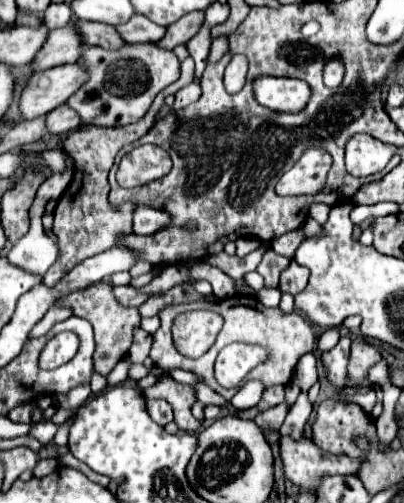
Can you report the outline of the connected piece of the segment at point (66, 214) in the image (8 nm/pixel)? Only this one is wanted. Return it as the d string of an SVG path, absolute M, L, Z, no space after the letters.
M188 57L180 65L178 81L168 85L154 99L144 121L134 123L130 127L120 127L120 129L102 129L102 127L94 127L94 125L92 127L82 125L62 141L62 149L66 149L70 153L70 157L74 159L74 177L70 181L68 189L62 193L62 197L56 205L56 211L54 211L52 233L56 235L58 245L60 245L60 259L48 269L42 283L46 283L48 287L58 285L58 281L62 277L66 277L66 273L74 265L82 263L86 257L92 257L96 253L102 253L102 251L114 247L122 237L132 233L132 215L134 215L134 209L138 209L138 205L134 205L134 201L124 201L122 205L110 205L108 171L110 171L120 147L130 145L130 143L134 143L134 139L146 135L150 131L150 127L154 125L154 121L158 119L164 99L168 95L174 95L184 85L192 83L192 79L194 79L194 61Z

